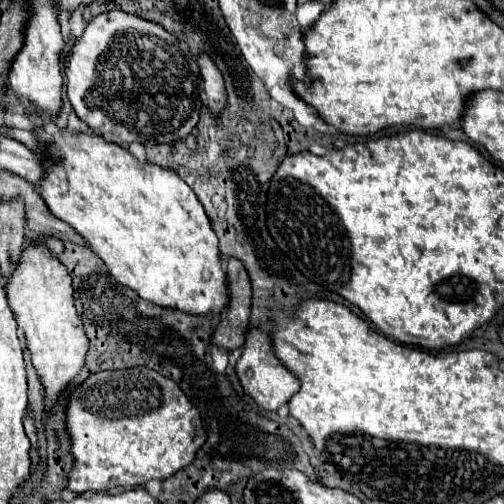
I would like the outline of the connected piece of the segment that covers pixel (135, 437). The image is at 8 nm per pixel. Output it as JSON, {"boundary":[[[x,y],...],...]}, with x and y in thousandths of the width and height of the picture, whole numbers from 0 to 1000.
{"boundary":[[[296,730],[204,734],[181,742],[169,762],[141,774],[133,810],[133,849],[145,873],[149,901],[149,929],[137,940],[133,968],[157,980],[206,976],[216,968],[280,964],[304,948],[327,952],[375,925],[387,913],[391,893],[411,873],[395,813],[359,778],[351,758]]]}

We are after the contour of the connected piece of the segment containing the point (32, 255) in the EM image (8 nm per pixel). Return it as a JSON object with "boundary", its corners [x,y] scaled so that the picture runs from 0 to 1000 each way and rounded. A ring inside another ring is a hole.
{"boundary":[[[54,472],[38,504],[38,520],[30,524],[30,544],[22,544],[22,560],[14,560],[14,591],[46,659],[62,718],[89,770],[93,810],[101,813],[129,770],[165,734],[177,698],[177,671],[149,611],[141,548],[81,476]]]}

